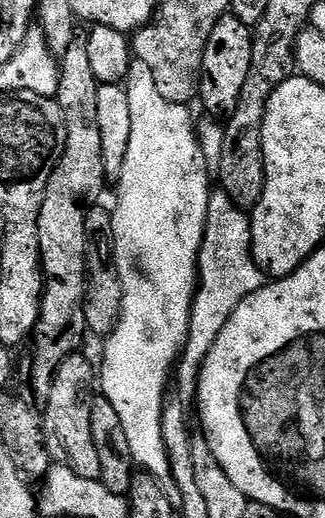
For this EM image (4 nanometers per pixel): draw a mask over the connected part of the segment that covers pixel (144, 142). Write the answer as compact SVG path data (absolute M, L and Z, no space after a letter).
M132 59L131 69L125 81L125 87L129 94L129 110L131 112L131 133L129 133L129 154L125 154L125 166L121 170L117 187L119 187L119 201L115 204L115 216L110 217L109 228L115 231L115 260L119 280L123 284L123 309L117 327L106 337L103 348L103 368L101 364L101 392L121 418L121 426L125 426L125 438L129 438L129 446L126 451L132 461L142 471L148 472L152 478L165 490L165 494L171 501L178 501L179 490L171 476L171 462L167 457L167 447L163 437L163 405L169 396L169 385L173 380L173 369L186 346L188 334L190 334L190 314L194 306L196 288L199 286L199 251L202 248L203 235L206 232L206 214L209 210L209 200L213 191L213 180L207 174L205 158L202 156L201 146L196 136L196 121L191 118L191 108L185 104L174 104L165 98L157 90L157 82L153 82L153 70L145 62Z

